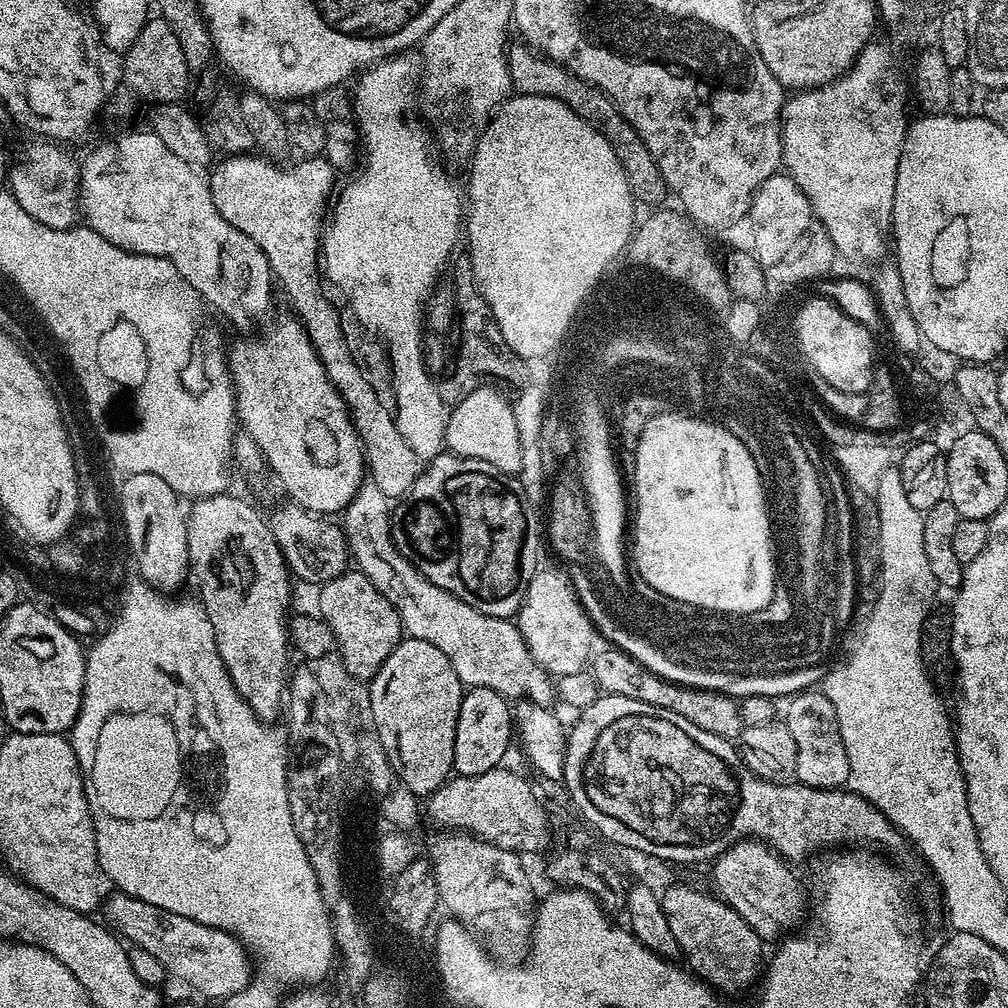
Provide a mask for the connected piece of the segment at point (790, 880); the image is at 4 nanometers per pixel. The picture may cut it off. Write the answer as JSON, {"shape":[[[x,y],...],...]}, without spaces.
{"shape":[[[756,838],[736,841],[710,864],[715,895],[729,904],[764,942],[779,941],[785,935],[784,928],[794,927],[804,916],[800,884],[787,867],[791,868],[767,844]]]}

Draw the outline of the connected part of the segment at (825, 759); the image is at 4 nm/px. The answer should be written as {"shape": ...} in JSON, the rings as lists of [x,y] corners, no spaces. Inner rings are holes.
{"shape":[[[807,690],[797,692],[787,703],[786,723],[790,734],[794,734],[794,746],[798,746],[795,779],[811,788],[839,788],[847,785],[848,755],[830,698],[826,698],[823,691]]]}

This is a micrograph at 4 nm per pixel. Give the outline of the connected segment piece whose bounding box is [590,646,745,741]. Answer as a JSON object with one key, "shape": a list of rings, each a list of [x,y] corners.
{"shape":[[[613,646],[605,648],[605,652],[597,651],[590,660],[591,674],[596,680],[596,685],[600,687],[601,693],[634,698],[634,702],[646,702],[650,706],[662,706],[666,710],[674,710],[674,714],[682,714],[682,718],[690,718],[694,726],[702,726],[702,730],[710,730],[710,734],[718,734],[727,740],[735,741],[744,731],[739,703],[732,697],[719,691],[685,687],[682,684],[664,680],[619,648]]]}

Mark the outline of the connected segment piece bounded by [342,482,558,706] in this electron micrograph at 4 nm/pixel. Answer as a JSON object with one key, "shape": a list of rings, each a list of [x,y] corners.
{"shape":[[[365,482],[356,491],[356,497],[344,509],[342,527],[348,538],[350,556],[355,567],[363,572],[366,578],[370,578],[370,582],[374,582],[374,586],[390,603],[396,605],[403,631],[413,640],[425,640],[430,642],[430,646],[438,646],[438,650],[446,654],[450,666],[454,666],[461,685],[468,688],[489,688],[508,698],[524,695],[520,697],[527,698],[531,703],[551,705],[551,700],[555,701],[558,696],[553,677],[536,663],[519,627],[511,619],[500,620],[497,616],[487,616],[474,610],[474,606],[462,602],[445,588],[434,586],[427,580],[415,563],[396,549],[396,544],[392,541],[392,520],[388,517],[388,504],[389,496],[382,494],[376,484]]]}

